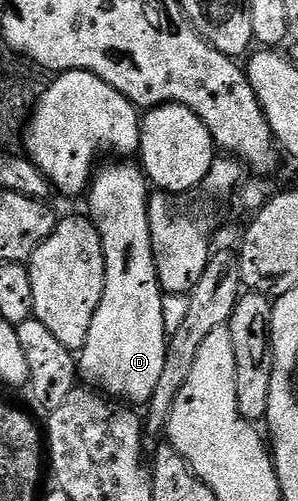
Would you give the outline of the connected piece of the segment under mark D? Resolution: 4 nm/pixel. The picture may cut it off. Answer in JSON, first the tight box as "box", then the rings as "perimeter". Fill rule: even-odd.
{"box":[79,163,167,406],"perimeter":[[[102,163],[94,171],[87,189],[87,215],[100,234],[103,246],[105,289],[99,310],[95,310],[95,318],[91,318],[87,342],[79,353],[79,376],[90,389],[118,402],[145,406],[151,394],[155,394],[155,386],[159,386],[167,351],[163,318],[165,296],[155,266],[149,225],[151,188],[136,163],[113,163],[117,164]]]}

